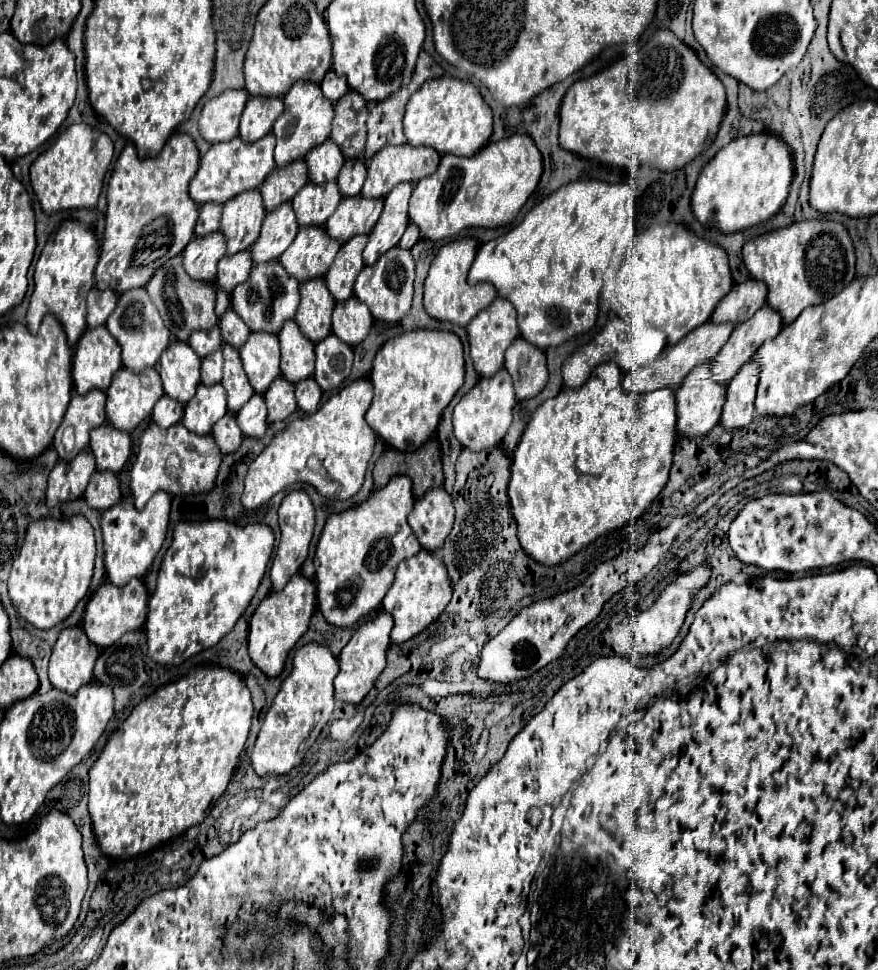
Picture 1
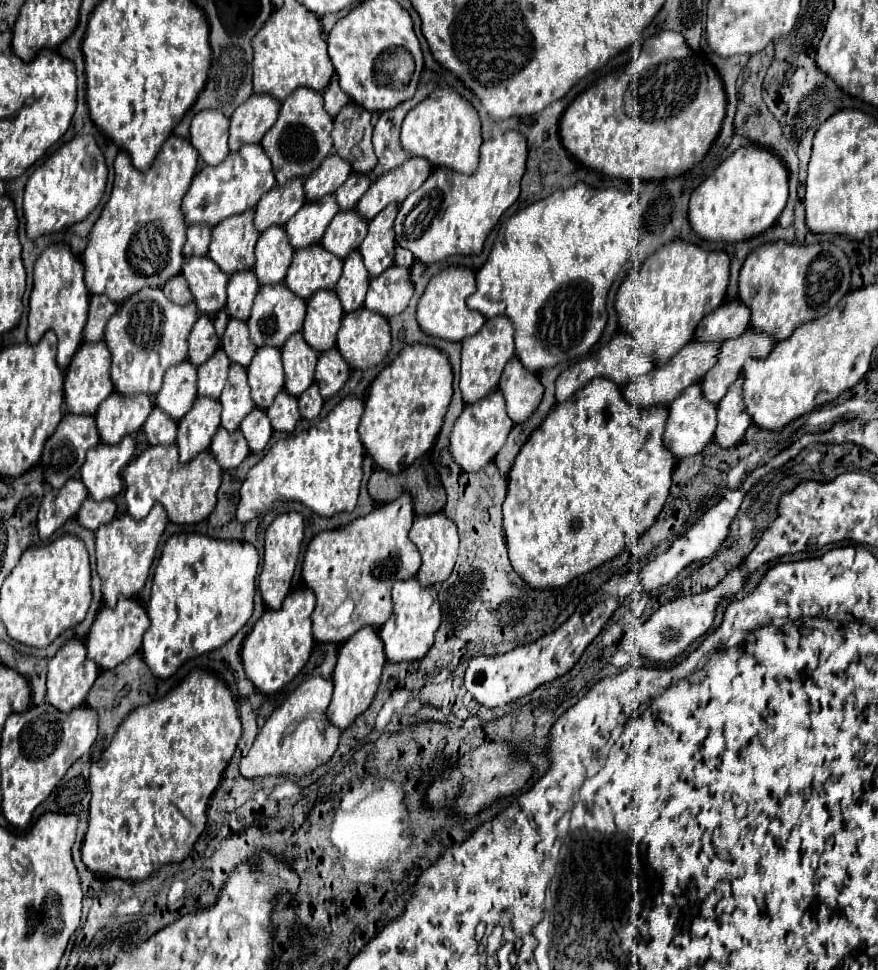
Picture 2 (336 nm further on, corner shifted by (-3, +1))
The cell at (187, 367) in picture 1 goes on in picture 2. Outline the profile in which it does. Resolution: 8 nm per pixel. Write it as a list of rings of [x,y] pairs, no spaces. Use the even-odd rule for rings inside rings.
[[[184,361],[164,373],[164,383],[156,395],[156,407],[180,421],[196,399],[196,367]]]

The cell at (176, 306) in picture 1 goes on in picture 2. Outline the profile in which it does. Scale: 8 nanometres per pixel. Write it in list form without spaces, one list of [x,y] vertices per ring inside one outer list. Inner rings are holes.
[[[176,275],[172,277],[164,287],[162,287],[164,295],[172,301],[172,303],[178,303],[178,305],[186,305],[192,301],[192,293],[188,289],[188,283],[182,275]]]

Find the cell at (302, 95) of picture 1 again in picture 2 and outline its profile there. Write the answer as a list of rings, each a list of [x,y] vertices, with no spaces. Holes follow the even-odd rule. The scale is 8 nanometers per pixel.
[[[298,87],[292,95],[288,95],[288,99],[280,107],[276,123],[260,141],[260,145],[264,147],[264,151],[272,161],[276,183],[278,185],[288,183],[288,179],[306,177],[312,171],[316,171],[316,167],[320,167],[324,157],[328,157],[332,151],[330,133],[332,133],[332,117],[328,117],[328,113],[324,111],[322,93],[316,93],[308,87]]]

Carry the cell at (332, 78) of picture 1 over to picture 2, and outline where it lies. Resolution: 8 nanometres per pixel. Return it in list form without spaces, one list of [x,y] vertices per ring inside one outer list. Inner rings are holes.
[[[334,75],[334,79],[330,81],[330,85],[324,89],[322,97],[324,97],[324,107],[326,107],[326,111],[328,111],[330,117],[336,117],[338,111],[350,101],[350,97],[340,89],[336,75]]]

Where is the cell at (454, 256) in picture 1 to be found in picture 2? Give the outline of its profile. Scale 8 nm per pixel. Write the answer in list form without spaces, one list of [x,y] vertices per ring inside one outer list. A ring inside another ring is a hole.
[[[448,267],[440,271],[438,275],[434,275],[428,281],[428,287],[416,307],[416,321],[420,329],[432,337],[440,337],[446,341],[462,341],[474,335],[476,331],[480,331],[486,319],[480,313],[466,307],[466,297],[472,295],[472,291],[476,291],[476,279],[474,279],[472,269]]]

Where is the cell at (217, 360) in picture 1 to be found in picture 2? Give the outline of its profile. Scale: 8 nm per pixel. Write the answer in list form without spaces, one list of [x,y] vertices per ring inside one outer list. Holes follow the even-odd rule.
[[[218,349],[206,363],[198,367],[198,395],[218,399],[228,377],[230,361],[222,349]]]

